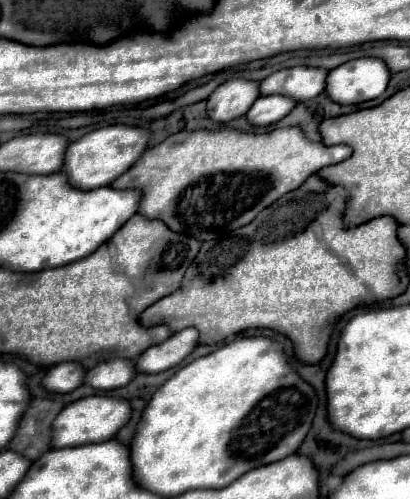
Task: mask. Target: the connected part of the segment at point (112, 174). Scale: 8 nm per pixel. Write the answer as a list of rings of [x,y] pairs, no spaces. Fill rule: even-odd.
[[[109,125],[95,129],[81,139],[73,141],[71,147],[65,151],[61,173],[65,173],[67,183],[75,189],[97,189],[105,187],[111,181],[115,181],[123,171],[127,171],[145,151],[149,141],[149,131],[141,127],[129,127],[129,125]]]

